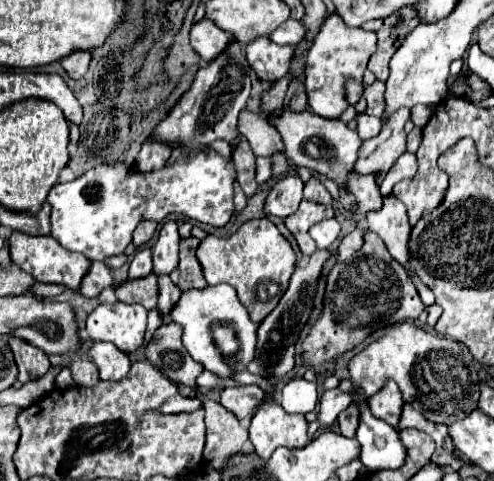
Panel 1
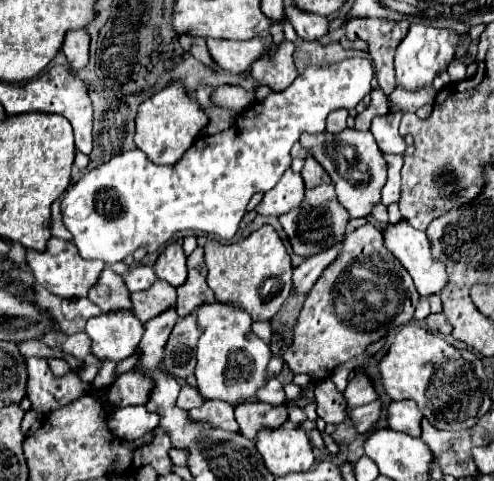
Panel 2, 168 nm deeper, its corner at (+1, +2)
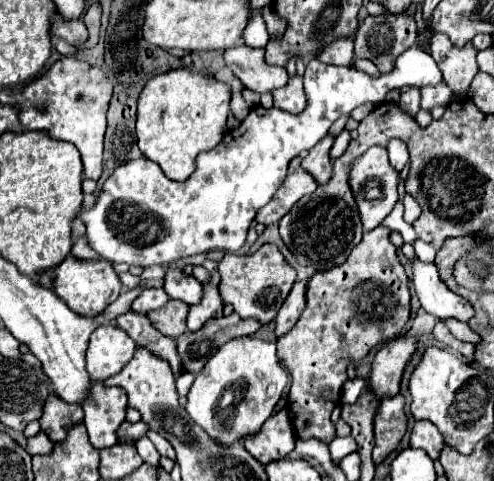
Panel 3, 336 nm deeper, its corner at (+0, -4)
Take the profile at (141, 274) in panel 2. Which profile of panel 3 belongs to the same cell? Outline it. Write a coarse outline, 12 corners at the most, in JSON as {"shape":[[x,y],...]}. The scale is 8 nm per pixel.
{"shape":[[142,288],[132,302],[136,312],[158,310],[168,302],[162,288]]}

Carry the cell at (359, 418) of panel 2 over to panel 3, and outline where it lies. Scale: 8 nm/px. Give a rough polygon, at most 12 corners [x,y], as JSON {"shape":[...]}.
{"shape":[[404,398],[380,400],[372,460],[382,462],[406,432]]}

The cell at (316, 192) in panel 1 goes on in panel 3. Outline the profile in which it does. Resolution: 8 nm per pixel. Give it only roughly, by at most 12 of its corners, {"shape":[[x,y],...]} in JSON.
{"shape":[[328,134],[302,160],[302,168],[318,184],[332,176]]}

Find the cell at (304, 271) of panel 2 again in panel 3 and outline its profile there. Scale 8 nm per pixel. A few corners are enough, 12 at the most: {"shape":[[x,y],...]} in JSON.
{"shape":[[296,280],[276,316],[276,336],[288,332],[306,308],[308,280]]}

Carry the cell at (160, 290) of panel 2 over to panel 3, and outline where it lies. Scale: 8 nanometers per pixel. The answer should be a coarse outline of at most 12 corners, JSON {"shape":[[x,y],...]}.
{"shape":[[168,300],[146,316],[164,336],[186,332],[188,304]]}

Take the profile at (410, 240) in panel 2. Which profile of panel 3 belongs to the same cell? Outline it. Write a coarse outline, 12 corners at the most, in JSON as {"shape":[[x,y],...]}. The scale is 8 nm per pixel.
{"shape":[[410,262],[422,308],[468,322],[472,306],[438,278],[434,262]]}

